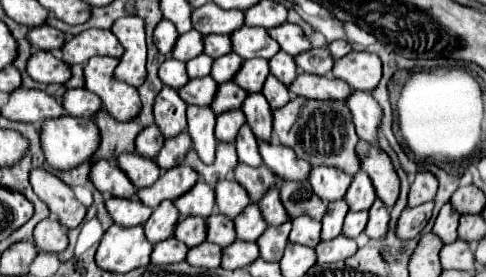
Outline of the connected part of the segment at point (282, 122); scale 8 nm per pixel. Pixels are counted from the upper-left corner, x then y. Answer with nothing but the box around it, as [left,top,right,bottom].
[272,96,360,174]

